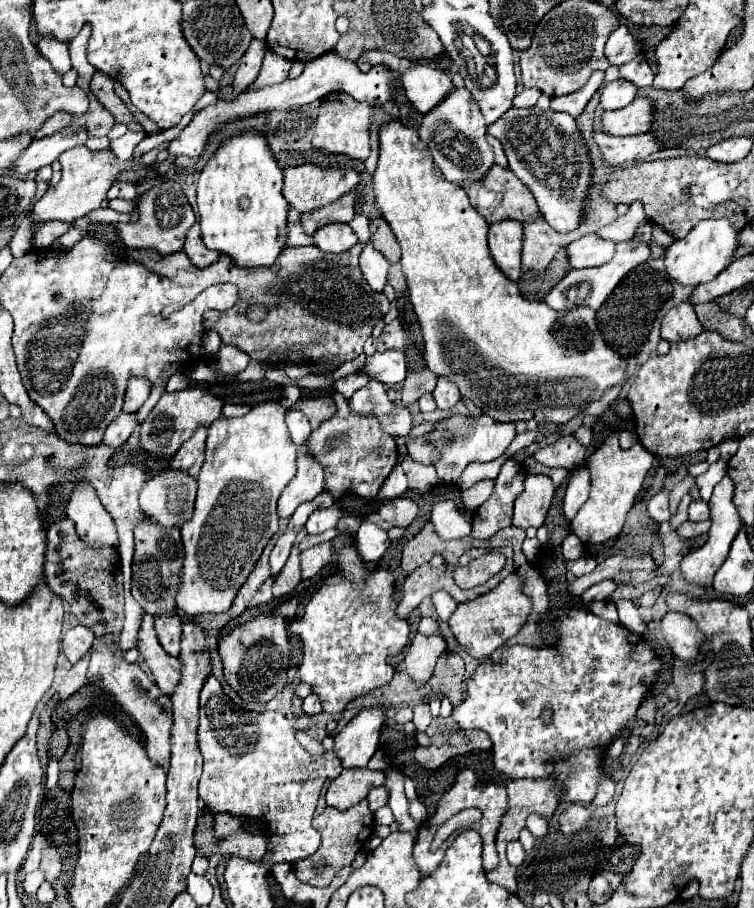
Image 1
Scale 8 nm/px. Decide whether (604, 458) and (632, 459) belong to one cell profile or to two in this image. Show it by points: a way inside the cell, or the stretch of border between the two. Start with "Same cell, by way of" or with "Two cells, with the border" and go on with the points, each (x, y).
Same cell, by way of (621, 467)

